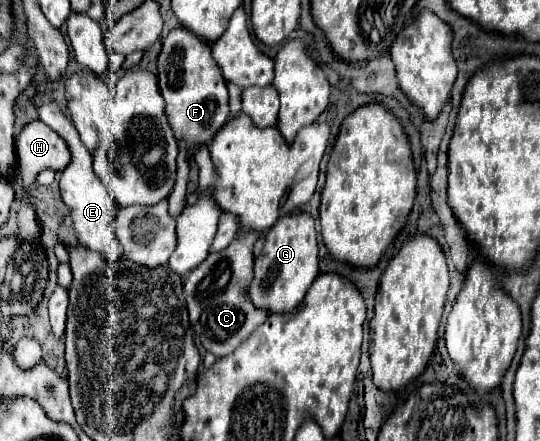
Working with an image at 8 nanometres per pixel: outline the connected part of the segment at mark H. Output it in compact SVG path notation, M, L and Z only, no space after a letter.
M33 121L21 131L16 138L16 150L21 160L23 181L28 188L35 182L39 171L63 171L71 161L65 139L43 121Z

